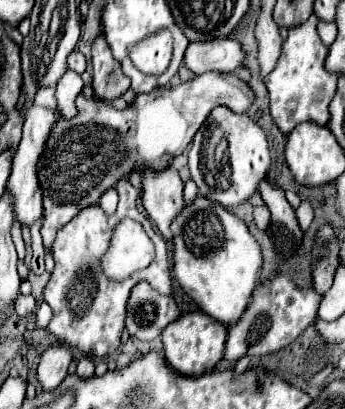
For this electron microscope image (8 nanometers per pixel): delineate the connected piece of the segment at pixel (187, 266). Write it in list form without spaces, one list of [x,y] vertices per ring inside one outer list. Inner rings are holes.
[[[198,196],[196,202],[188,204],[174,218],[172,230],[174,230],[174,280],[214,320],[218,320],[222,324],[236,322],[244,314],[244,310],[248,308],[252,292],[260,282],[262,250],[260,250],[260,244],[256,242],[256,238],[248,232],[246,224],[242,220],[238,220],[232,212],[228,212],[220,204],[214,204],[212,200],[206,200],[202,196]],[[216,220],[220,220],[220,224],[222,224],[222,240],[220,242],[218,240],[208,242],[208,250],[206,250],[206,236],[204,234],[206,234],[206,230],[212,230],[212,226],[216,226]]]

